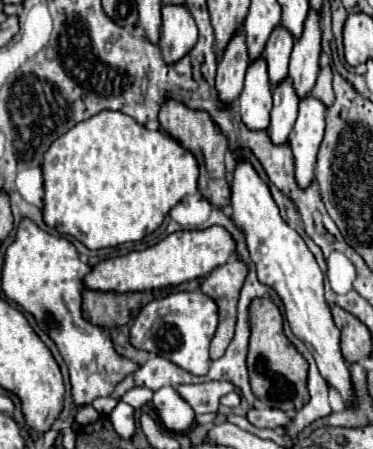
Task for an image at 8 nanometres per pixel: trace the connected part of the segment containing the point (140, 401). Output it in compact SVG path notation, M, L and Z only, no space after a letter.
M134 386L124 394L121 400L130 404L135 410L139 410L151 401L152 397L152 390L145 387Z

